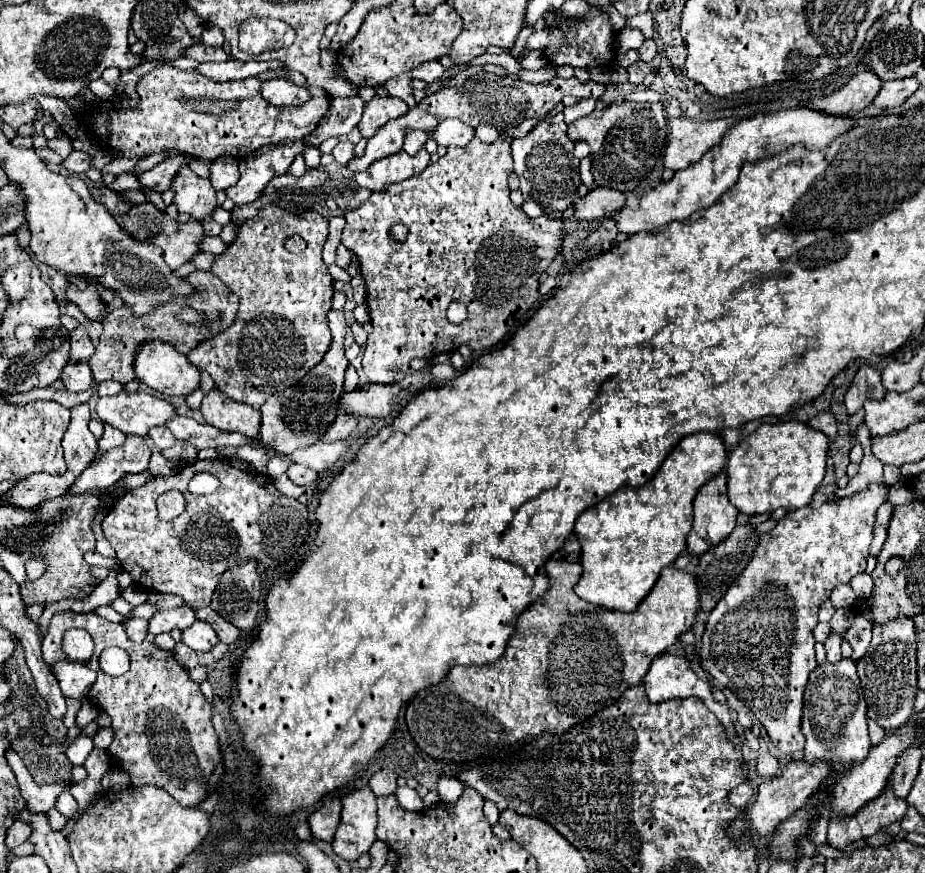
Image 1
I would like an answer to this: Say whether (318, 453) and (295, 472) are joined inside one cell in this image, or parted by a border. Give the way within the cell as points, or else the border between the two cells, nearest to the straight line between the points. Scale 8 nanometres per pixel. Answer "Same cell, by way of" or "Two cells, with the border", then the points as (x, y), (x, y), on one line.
Two cells, with the border (293, 463), (300, 464), (301, 466), (306, 466), (307, 468), (310, 468), (311, 470), (314, 470), (315, 472), (318, 472), (320, 474)

